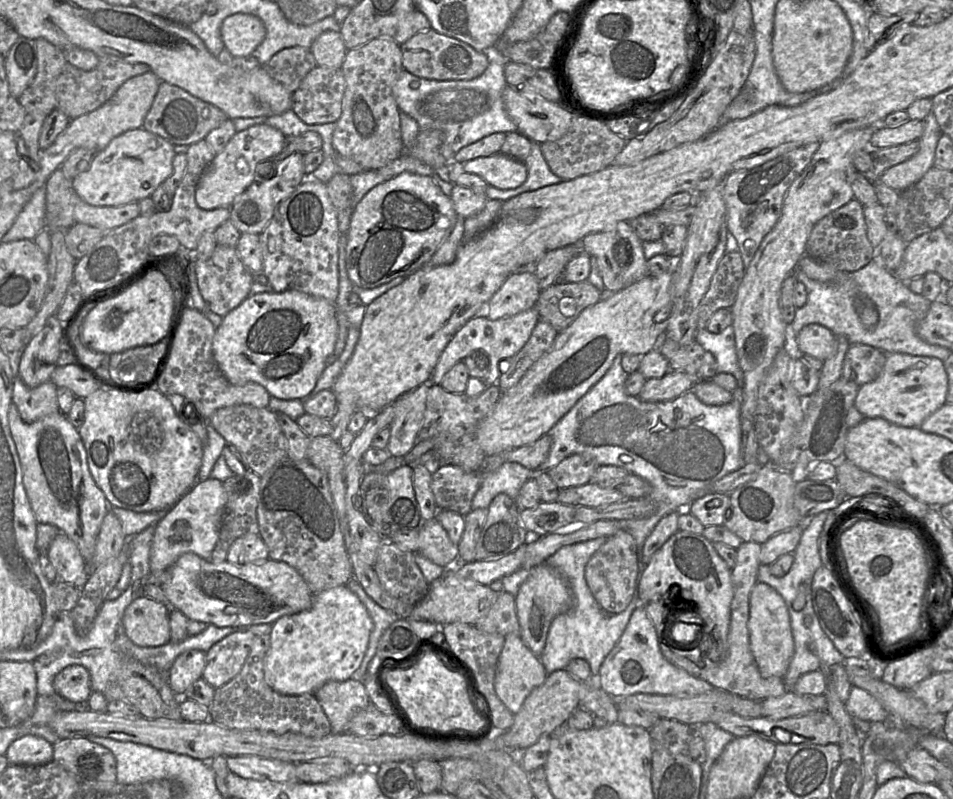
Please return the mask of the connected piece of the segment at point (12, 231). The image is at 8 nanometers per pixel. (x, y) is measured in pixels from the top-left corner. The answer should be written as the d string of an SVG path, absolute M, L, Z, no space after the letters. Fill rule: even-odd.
M42 186L23 207L1 242L34 240L45 229L46 188Z

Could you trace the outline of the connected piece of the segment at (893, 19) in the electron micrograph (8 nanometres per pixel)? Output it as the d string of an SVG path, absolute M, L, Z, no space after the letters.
M905 10L892 16L870 12L867 27L867 50L873 51L902 25L913 24L918 13Z

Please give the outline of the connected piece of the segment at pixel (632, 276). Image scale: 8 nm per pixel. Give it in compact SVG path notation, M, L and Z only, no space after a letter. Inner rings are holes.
M620 221L608 231L588 234L581 241L581 250L596 259L604 289L619 292L651 275L643 251L643 242L628 221Z

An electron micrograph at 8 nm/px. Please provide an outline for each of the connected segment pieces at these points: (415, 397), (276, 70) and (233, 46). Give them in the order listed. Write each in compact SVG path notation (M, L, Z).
M432 382L423 383L416 389L403 394L391 404L394 406L395 416L389 425L390 438L386 449L392 456L404 457L417 443L418 433L424 420L427 395L431 385Z
M295 46L277 52L263 65L263 68L271 78L293 92L316 66L316 61L310 49Z
M236 13L226 17L221 25L224 47L234 58L248 57L263 42L266 29L256 16Z

